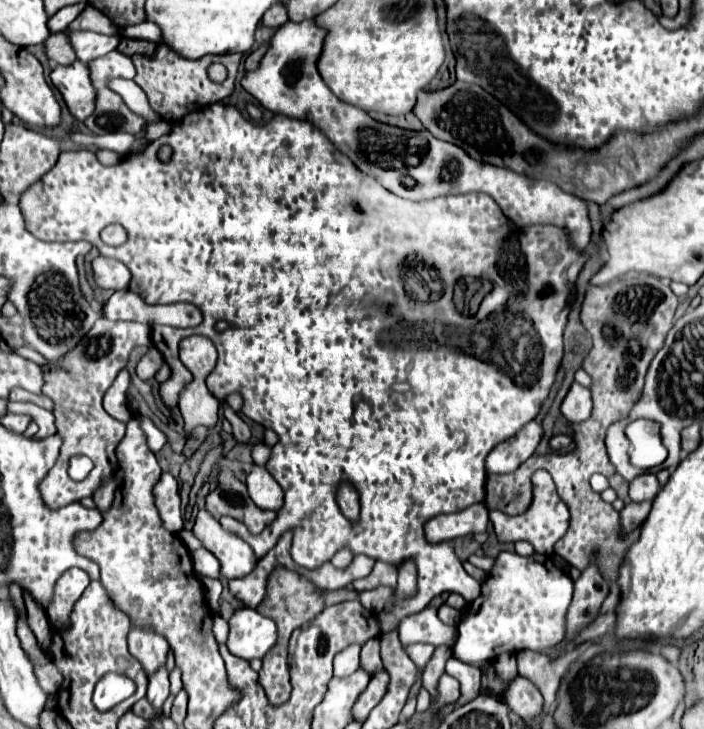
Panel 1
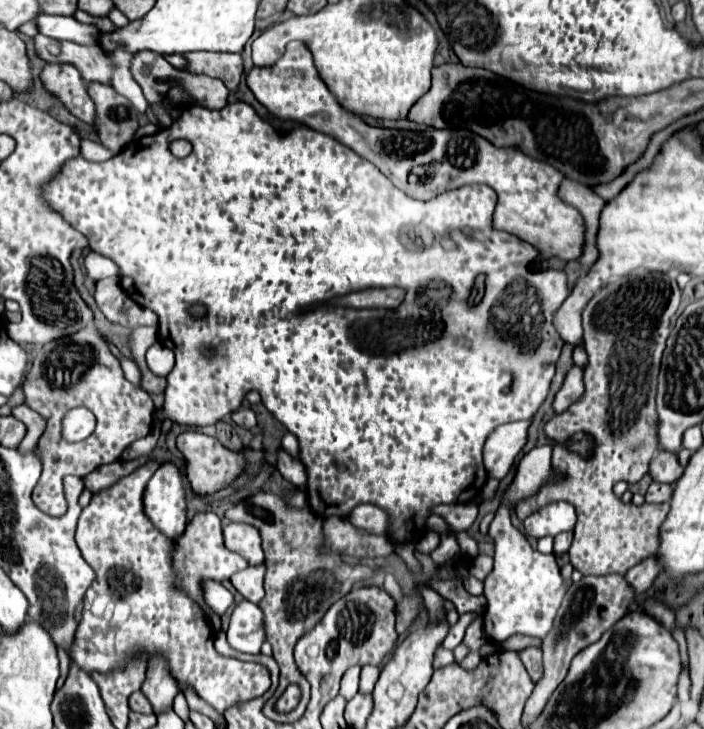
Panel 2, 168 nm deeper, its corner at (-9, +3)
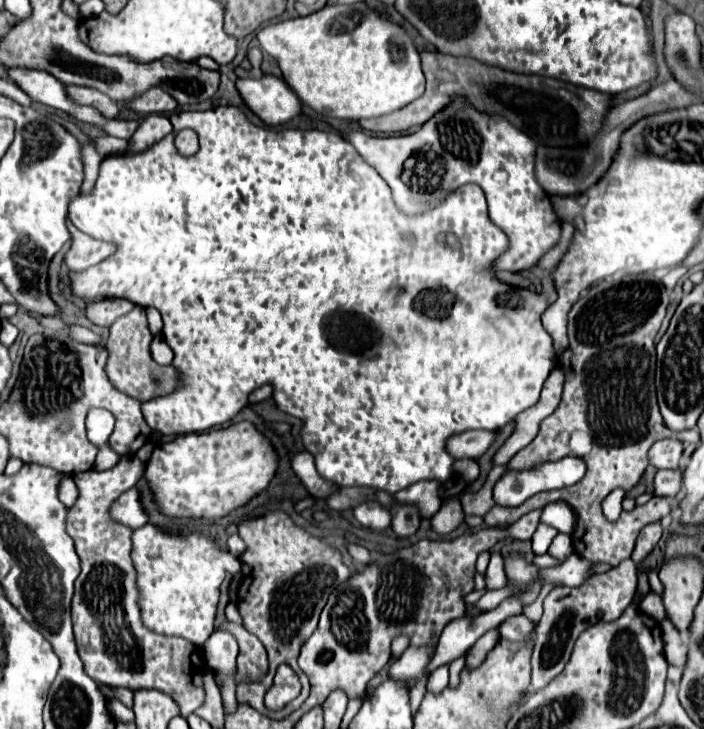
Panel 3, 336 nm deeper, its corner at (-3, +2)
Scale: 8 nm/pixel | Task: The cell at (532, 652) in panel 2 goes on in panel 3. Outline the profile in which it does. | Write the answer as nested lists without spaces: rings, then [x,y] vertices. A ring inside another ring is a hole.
[[[514,615],[506,619],[500,627],[500,637],[514,643],[526,643],[534,631],[534,623],[528,621],[524,615]]]

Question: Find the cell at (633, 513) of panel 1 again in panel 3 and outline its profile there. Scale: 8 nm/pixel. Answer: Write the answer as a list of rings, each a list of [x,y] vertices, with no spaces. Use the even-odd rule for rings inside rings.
[[[682,469],[658,471],[654,477],[654,497],[676,497],[682,487]]]

